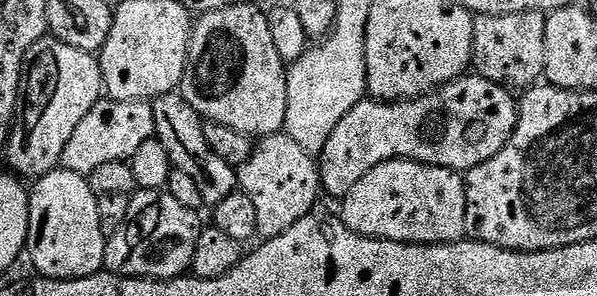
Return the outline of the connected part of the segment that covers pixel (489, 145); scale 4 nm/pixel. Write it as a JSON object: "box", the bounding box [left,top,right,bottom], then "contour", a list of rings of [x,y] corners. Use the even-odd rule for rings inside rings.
{"box":[319,73,519,197],"contour":[[[466,73],[460,79],[454,79],[452,83],[444,84],[440,89],[434,90],[432,93],[424,96],[425,103],[417,103],[421,101],[363,101],[359,105],[355,105],[355,109],[351,109],[351,113],[347,113],[347,117],[343,117],[343,121],[339,121],[339,125],[335,125],[335,133],[331,133],[331,137],[327,141],[324,151],[319,157],[319,166],[321,169],[321,185],[326,192],[337,197],[344,197],[355,184],[362,179],[367,173],[371,173],[371,169],[375,169],[375,165],[387,162],[388,159],[414,159],[417,163],[426,163],[432,167],[450,167],[451,170],[458,173],[467,173],[471,168],[478,167],[480,163],[486,163],[491,157],[495,157],[507,145],[507,141],[513,135],[513,131],[517,127],[517,117],[519,114],[519,103],[515,98],[514,92],[510,88],[493,83],[489,79],[484,79],[476,73]]]}

